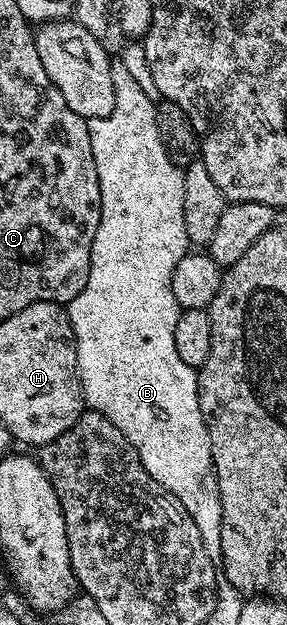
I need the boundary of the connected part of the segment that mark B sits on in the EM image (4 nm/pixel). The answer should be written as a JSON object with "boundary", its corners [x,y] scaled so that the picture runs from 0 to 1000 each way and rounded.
{"boundary":[[[394,98],[390,120],[397,179],[366,189],[303,190],[314,237],[328,243],[348,296],[348,357],[341,371],[328,371],[314,403],[314,442],[300,461],[286,461],[286,467],[272,467],[230,490],[265,539],[279,629],[289,648],[376,667],[383,678],[397,678],[397,685],[411,685],[474,718],[509,755],[523,755],[523,762],[589,784],[648,819],[662,819],[676,838],[690,838],[732,896],[763,901],[774,806],[767,786],[753,781],[732,698],[718,672],[704,672],[686,594],[634,582],[634,570],[620,570],[620,557],[606,557],[606,518],[620,518],[631,498],[620,480],[606,480],[606,429],[620,429],[620,416],[662,400],[641,344],[648,286],[551,211],[544,163],[495,147],[495,139],[470,131],[467,122],[453,122],[429,99]]]}

